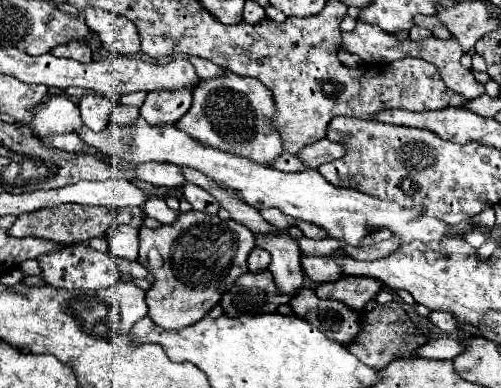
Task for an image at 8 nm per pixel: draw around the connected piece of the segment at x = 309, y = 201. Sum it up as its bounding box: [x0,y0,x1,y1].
[27,96,449,246]

